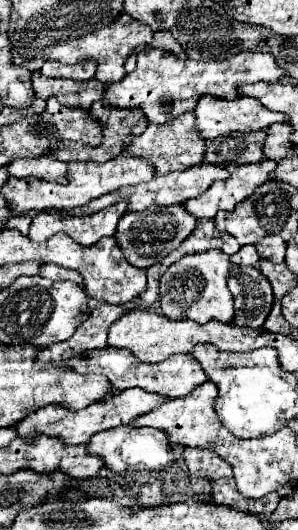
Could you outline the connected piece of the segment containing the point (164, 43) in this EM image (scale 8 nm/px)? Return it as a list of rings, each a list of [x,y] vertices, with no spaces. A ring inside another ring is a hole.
[[[160,30],[154,32],[152,46],[154,48],[164,48],[164,50],[170,50],[170,52],[178,52],[180,50],[180,44],[176,42],[176,38],[170,32],[160,32]]]

